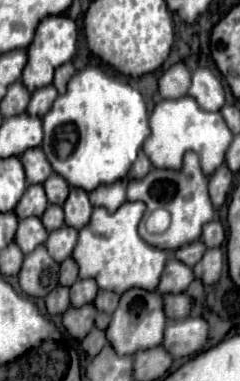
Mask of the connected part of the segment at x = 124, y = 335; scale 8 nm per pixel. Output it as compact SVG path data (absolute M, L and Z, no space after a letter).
M129 289L121 295L117 309L113 311L111 323L107 327L107 339L113 345L117 355L133 355L139 349L157 347L163 343L165 329L165 313L163 313L163 297L157 291L145 289Z

